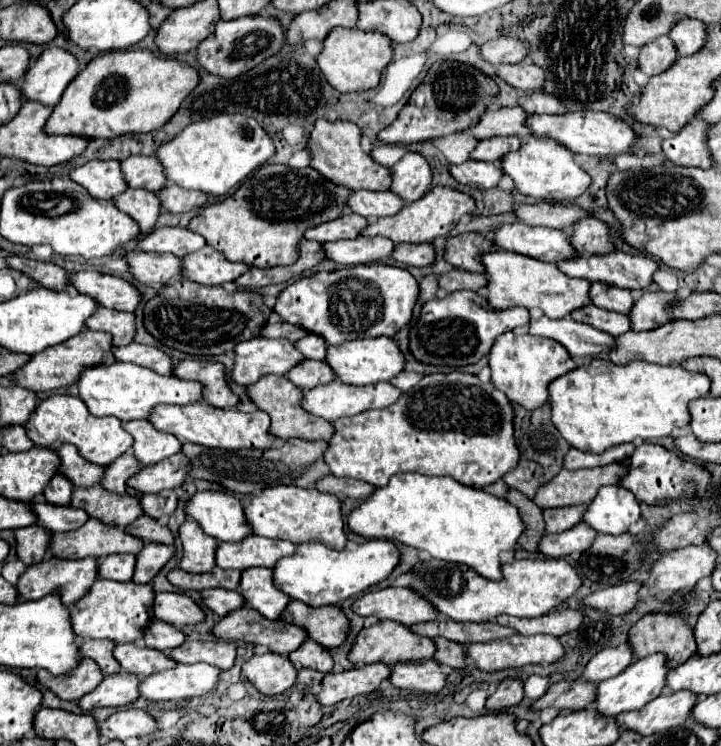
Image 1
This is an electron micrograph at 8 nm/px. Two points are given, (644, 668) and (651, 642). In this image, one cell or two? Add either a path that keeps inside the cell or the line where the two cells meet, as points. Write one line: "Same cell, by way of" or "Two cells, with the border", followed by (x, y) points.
Two cells, with the border (633, 662), (644, 659), (647, 655), (660, 653), (666, 657), (666, 664), (670, 670)

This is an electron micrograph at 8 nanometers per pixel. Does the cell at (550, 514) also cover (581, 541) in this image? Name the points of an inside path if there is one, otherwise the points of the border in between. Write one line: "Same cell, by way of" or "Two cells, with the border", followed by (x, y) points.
Two cells, with the border (548, 533), (562, 533), (563, 531), (568, 531), (569, 529), (571, 529), (571, 527), (575, 527), (577, 523), (580, 523), (584, 520)

